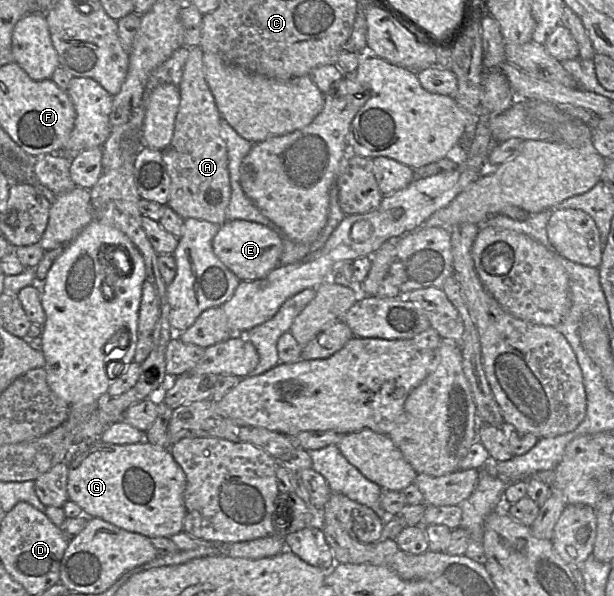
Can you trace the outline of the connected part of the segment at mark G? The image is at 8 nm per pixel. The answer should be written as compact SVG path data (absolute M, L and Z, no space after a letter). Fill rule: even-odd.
M99 440L76 445L66 463L68 500L77 504L85 517L101 518L119 528L148 538L170 538L183 531L186 515L186 475L168 448L156 447L146 440L134 444L109 444Z

